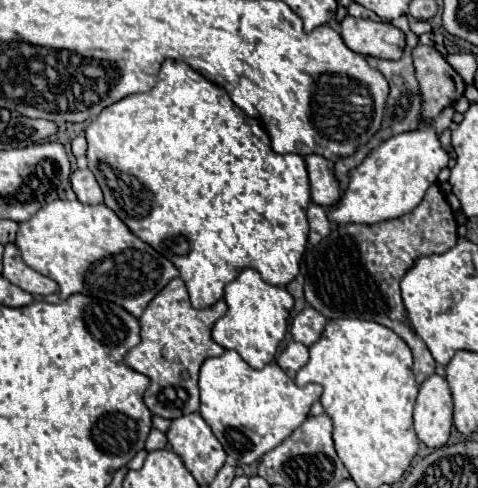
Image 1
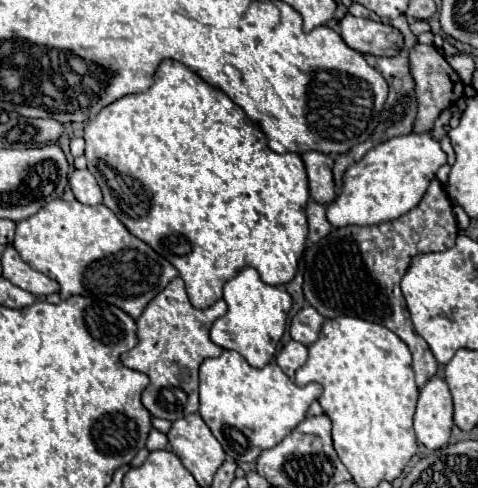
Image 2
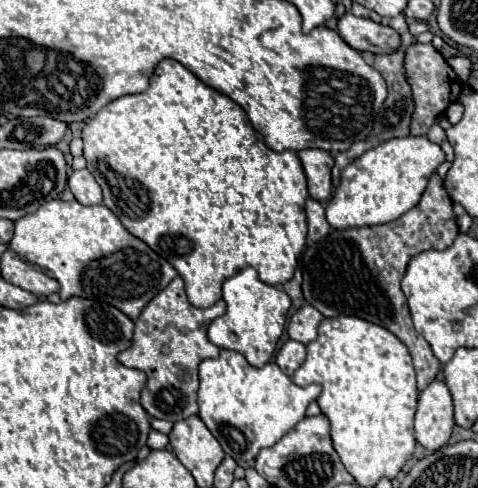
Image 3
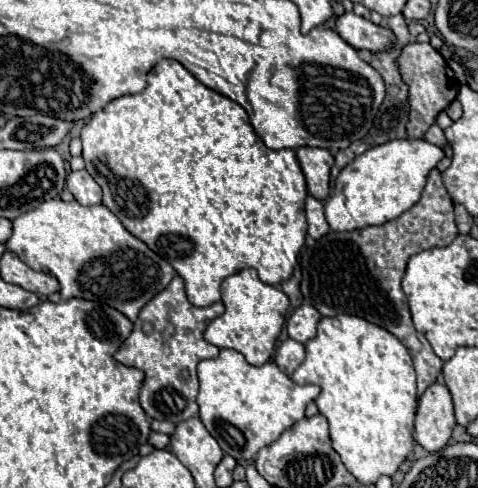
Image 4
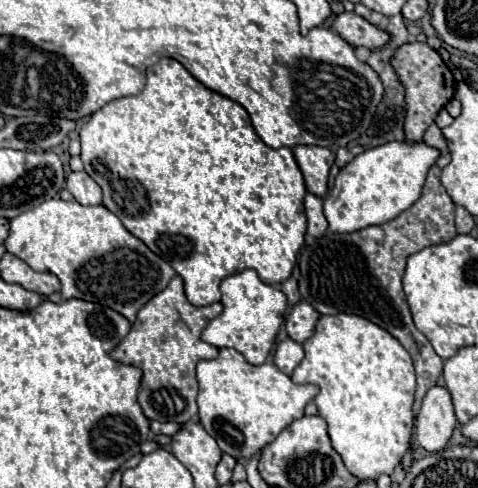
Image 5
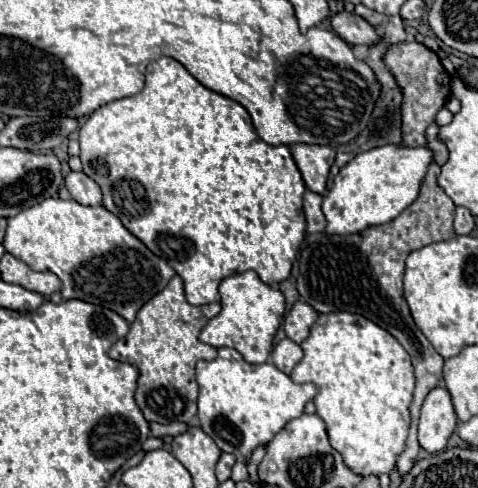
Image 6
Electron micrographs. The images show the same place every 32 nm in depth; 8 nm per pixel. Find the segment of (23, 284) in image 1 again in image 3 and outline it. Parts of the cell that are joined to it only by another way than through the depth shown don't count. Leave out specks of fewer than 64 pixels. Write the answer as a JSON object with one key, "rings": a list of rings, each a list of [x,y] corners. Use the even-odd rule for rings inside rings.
{"rings":[[[10,248],[2,254],[2,278],[8,280],[10,284],[16,284],[38,296],[48,296],[48,294],[60,290],[60,284],[56,280],[34,270]]]}

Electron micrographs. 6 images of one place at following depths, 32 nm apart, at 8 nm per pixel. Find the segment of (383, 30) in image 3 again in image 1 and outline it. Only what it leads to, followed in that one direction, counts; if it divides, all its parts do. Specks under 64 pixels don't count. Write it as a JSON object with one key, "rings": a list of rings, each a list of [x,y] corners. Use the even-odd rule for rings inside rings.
{"rings":[[[346,16],[340,26],[344,44],[356,54],[384,60],[400,60],[404,52],[406,44],[404,34],[388,22],[374,22]]]}

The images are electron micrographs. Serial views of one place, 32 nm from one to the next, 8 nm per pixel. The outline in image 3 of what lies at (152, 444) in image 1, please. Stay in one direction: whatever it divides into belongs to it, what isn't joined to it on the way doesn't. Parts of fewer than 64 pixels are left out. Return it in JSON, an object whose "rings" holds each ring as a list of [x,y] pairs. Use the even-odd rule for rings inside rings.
{"rings":[[[152,430],[150,436],[148,436],[148,448],[150,450],[160,450],[160,448],[166,448],[168,446],[168,436],[158,432],[158,430]]]}

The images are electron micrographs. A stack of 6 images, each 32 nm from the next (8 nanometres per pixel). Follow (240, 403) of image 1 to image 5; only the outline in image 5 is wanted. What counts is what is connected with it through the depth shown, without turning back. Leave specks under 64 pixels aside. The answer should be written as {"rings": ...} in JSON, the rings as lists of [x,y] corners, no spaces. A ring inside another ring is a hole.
{"rings":[[[222,348],[218,358],[214,360],[200,360],[198,368],[198,416],[206,432],[218,442],[220,450],[234,456],[236,460],[250,460],[258,450],[262,450],[266,444],[270,444],[292,420],[298,420],[304,416],[304,408],[310,400],[316,398],[320,388],[314,384],[294,384],[284,372],[276,368],[274,362],[266,362],[260,366],[252,366],[246,362],[246,358],[232,350],[232,348]]]}

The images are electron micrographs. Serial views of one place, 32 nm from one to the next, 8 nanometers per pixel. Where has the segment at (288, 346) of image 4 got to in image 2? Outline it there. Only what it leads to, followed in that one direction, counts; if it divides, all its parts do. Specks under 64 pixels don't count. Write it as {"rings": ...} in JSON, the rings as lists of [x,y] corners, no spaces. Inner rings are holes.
{"rings":[[[290,340],[284,348],[282,348],[282,352],[278,354],[278,358],[276,358],[276,362],[278,362],[278,366],[284,370],[284,374],[286,376],[294,376],[296,374],[296,370],[300,368],[300,366],[304,366],[304,362],[308,360],[308,348],[304,346],[304,344],[300,344],[300,342],[294,342],[294,340]]]}

